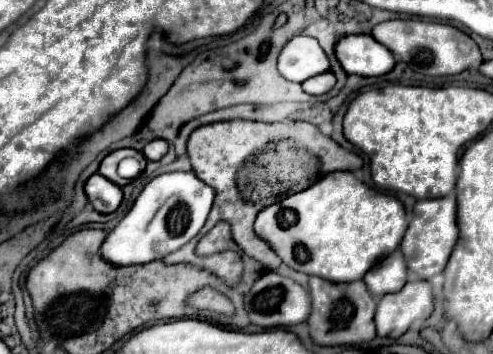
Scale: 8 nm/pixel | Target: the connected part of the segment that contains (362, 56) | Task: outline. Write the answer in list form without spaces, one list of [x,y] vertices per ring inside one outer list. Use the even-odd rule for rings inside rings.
[[[350,35],[350,37],[342,37],[342,41],[338,41],[338,45],[334,45],[334,53],[336,59],[340,61],[342,69],[350,75],[364,75],[364,77],[372,77],[372,75],[384,75],[388,71],[392,71],[394,67],[394,57],[392,53],[378,41],[374,41],[374,37],[370,35]]]

